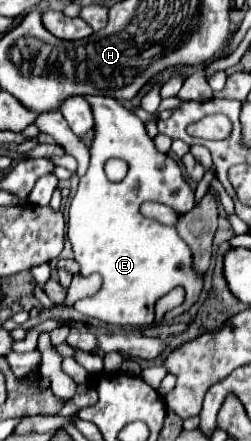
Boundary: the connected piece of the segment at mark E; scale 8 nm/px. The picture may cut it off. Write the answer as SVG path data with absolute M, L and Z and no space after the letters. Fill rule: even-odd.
M111 97L85 99L93 107L95 139L91 143L91 165L81 177L69 205L67 237L81 265L79 273L83 277L99 273L103 285L95 295L77 301L75 311L85 319L99 319L111 325L145 327L153 323L155 301L181 285L185 289L185 303L167 313L165 321L171 321L197 303L203 289L203 273L195 269L193 253L189 245L179 239L177 231L143 217L139 207L145 201L157 201L185 213L195 205L195 191L185 181L177 159L155 147L153 139L147 135L145 123L137 115ZM111 157L119 157L129 165L127 177L119 183L109 181L103 171L105 161Z

